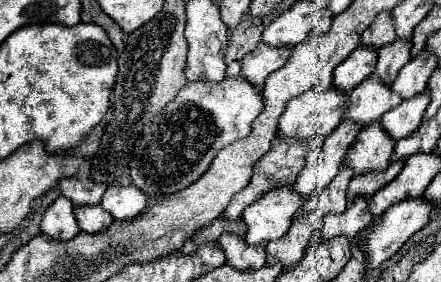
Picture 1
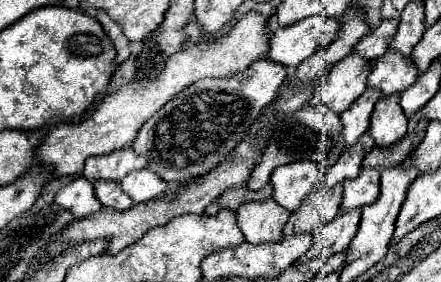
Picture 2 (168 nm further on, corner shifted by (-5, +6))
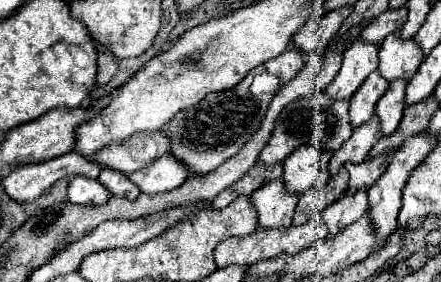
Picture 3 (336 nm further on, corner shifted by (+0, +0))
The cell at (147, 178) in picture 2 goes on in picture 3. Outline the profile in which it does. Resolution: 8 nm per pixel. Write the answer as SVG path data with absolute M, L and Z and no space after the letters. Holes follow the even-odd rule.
M163 155L155 163L147 165L145 169L139 169L133 175L129 175L129 179L145 195L171 191L173 187L179 187L179 183L183 183L183 179L187 177L189 177L189 171L183 167L183 163L179 163L171 155Z

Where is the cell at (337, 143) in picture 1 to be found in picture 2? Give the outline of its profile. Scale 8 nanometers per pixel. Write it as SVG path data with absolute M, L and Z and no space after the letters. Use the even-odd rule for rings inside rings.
M368 89L354 101L354 105L350 105L340 117L344 123L344 139L346 139L346 147L354 145L358 141L358 137L362 133L368 131L370 125L370 115L374 111L376 101L380 99L380 93L376 93L376 89Z

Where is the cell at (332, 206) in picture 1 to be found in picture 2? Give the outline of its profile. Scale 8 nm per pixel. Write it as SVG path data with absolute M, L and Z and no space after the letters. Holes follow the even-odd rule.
M366 133L360 137L360 141L356 143L356 147L352 149L344 149L344 153L340 155L340 159L328 169L326 179L324 179L324 187L332 189L336 183L342 183L344 179L354 179L360 173L362 167L362 159L364 155L372 149L372 137L368 137Z

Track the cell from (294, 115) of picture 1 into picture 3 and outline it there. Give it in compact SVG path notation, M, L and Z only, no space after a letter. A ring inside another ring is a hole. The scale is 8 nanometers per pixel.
M355 39L355 43L343 53L343 65L337 77L325 87L327 97L351 99L367 75L377 69L377 63L377 47L371 47L371 43L359 43L359 39Z

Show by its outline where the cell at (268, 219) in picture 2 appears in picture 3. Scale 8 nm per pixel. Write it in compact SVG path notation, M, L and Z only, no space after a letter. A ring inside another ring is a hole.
M275 179L265 183L251 195L251 203L257 211L259 229L287 229L295 211L297 197L283 191L283 181Z

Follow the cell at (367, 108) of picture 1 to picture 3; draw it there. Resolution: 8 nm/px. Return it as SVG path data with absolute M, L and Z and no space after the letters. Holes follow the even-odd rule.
M389 35L385 43L379 47L379 73L389 83L403 79L411 81L417 73L419 65L423 61L423 55L419 55L419 47L415 47L415 41L409 39L403 43L397 35Z

